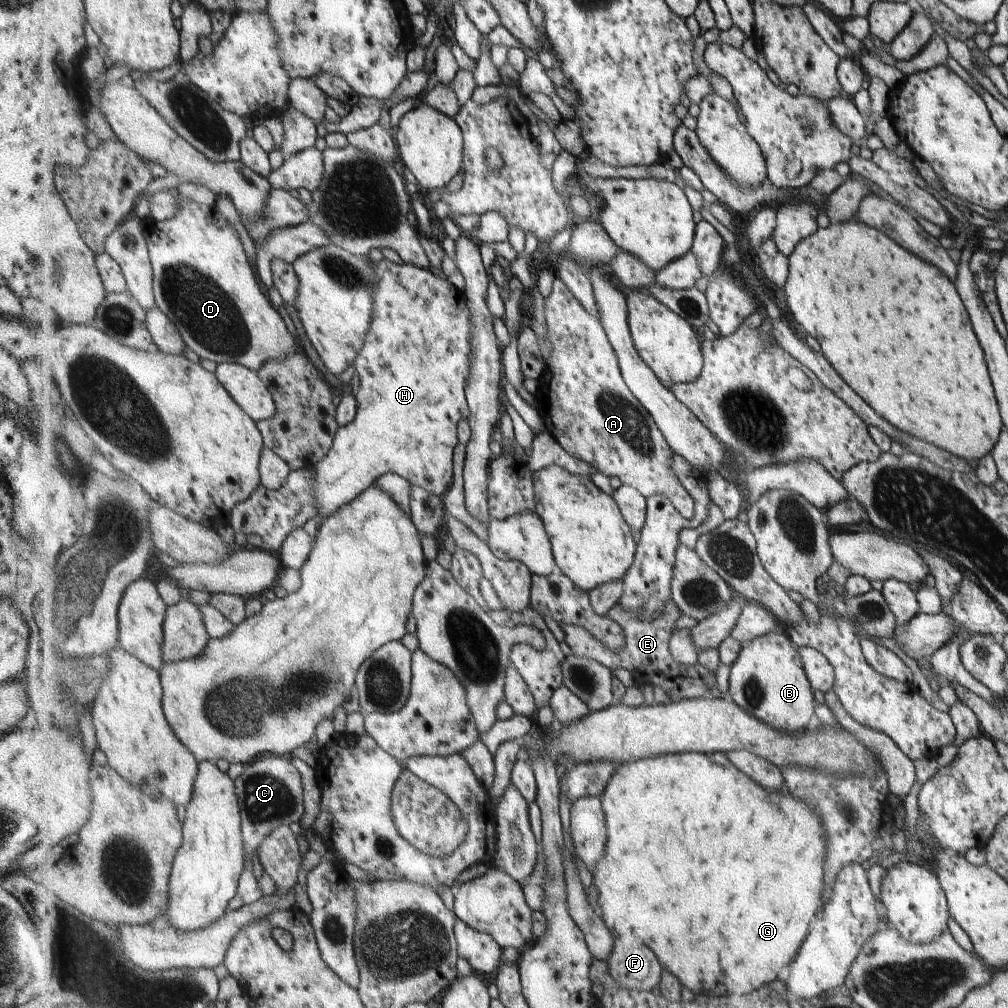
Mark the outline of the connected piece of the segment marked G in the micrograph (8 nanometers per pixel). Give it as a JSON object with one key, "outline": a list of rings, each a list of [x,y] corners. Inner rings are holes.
{"outline":[[[724,752],[669,753],[623,763],[612,776],[600,799],[608,824],[608,843],[605,856],[597,863],[591,880],[597,890],[601,916],[615,938],[643,939],[664,968],[677,976],[684,986],[691,988],[695,995],[704,991],[751,994],[784,976],[787,964],[797,958],[799,949],[809,936],[816,914],[825,903],[825,867],[828,858],[828,836],[822,818],[803,799],[794,795],[786,782],[783,789],[773,794],[737,768]]]}

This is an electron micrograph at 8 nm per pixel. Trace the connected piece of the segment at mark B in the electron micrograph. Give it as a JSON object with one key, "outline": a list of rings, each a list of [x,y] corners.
{"outline":[[[783,628],[743,644],[740,657],[731,666],[731,699],[759,720],[786,733],[802,733],[815,725],[817,703],[813,689],[800,655],[800,647]]]}

